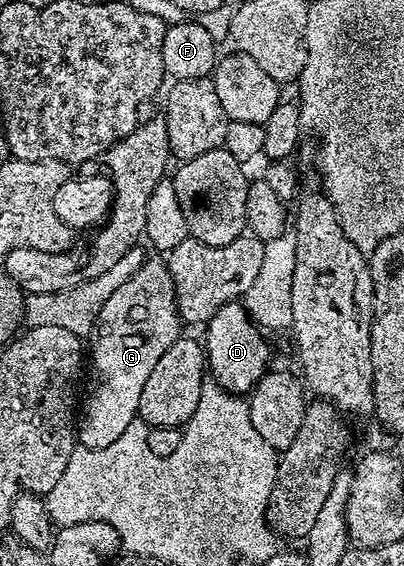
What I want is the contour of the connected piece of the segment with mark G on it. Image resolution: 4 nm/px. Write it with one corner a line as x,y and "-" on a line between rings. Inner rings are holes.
153,257
146,258
144,265
140,270
136,271
130,279
125,281
123,285
119,285
119,289
115,289
115,293
111,293
111,297
107,299
103,305
103,309
97,315
97,325
95,328
95,336
97,340
93,343
93,371
97,374
97,384
93,387
93,392
89,395
89,400
84,400
83,403
83,418
79,423
79,443
87,446
88,449
107,449
122,437
127,430
127,425
131,421
138,418
137,410
139,409
139,400
143,398
143,388
147,385
147,380
151,378
151,373
155,370
155,364
159,362
159,357
163,357
163,353
167,353
167,349
171,349
171,345
176,339
182,338
183,320
181,311
177,308
177,286
173,280
173,274
169,271
168,262
164,258
153,259

